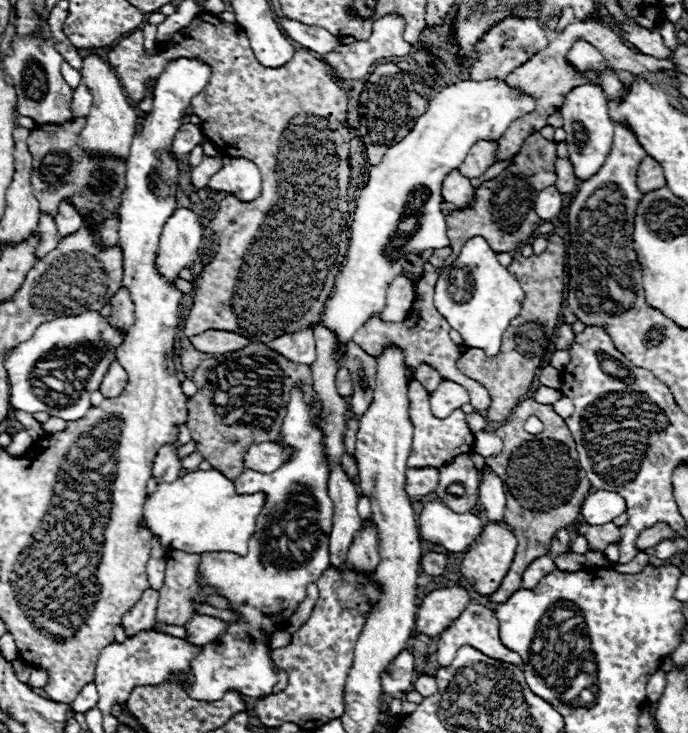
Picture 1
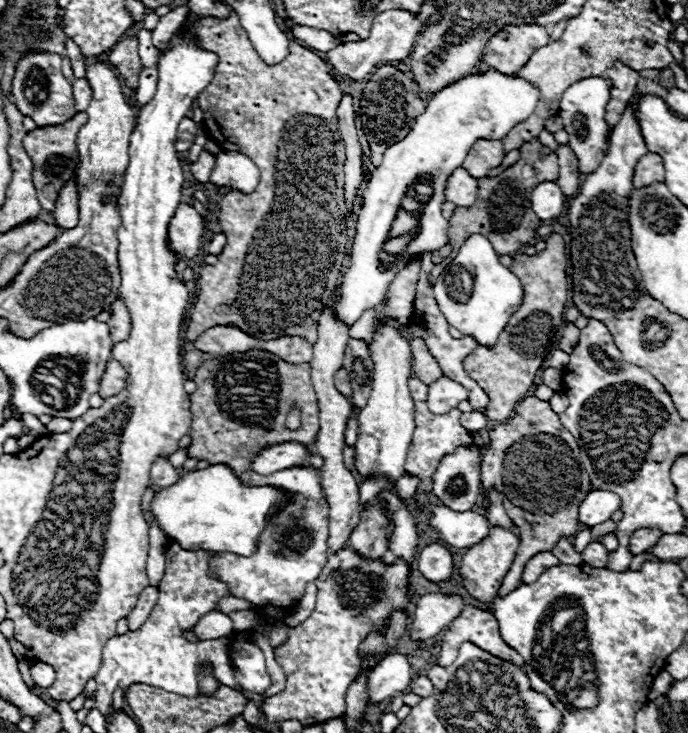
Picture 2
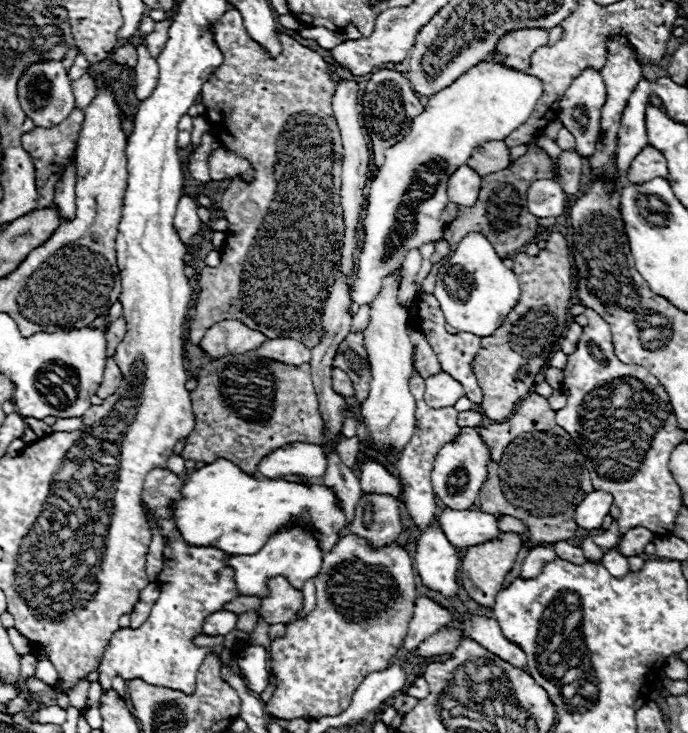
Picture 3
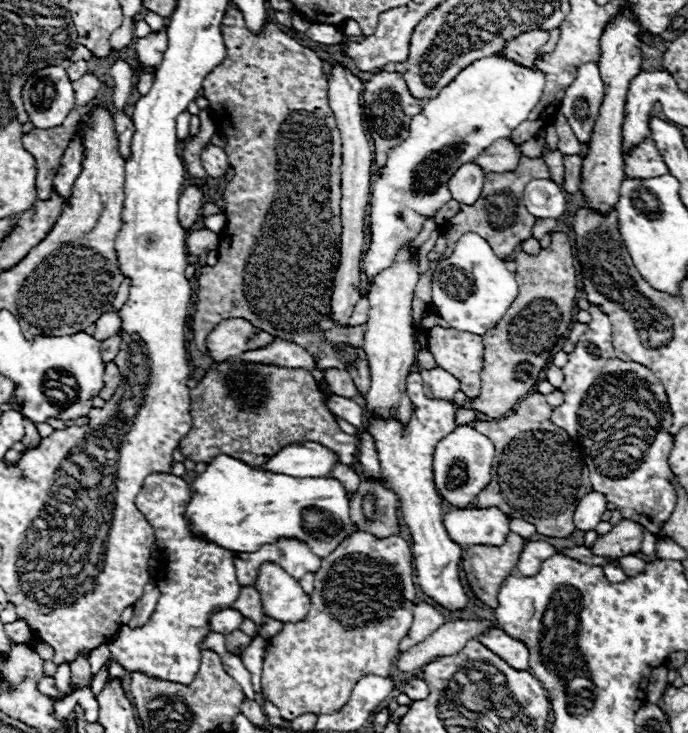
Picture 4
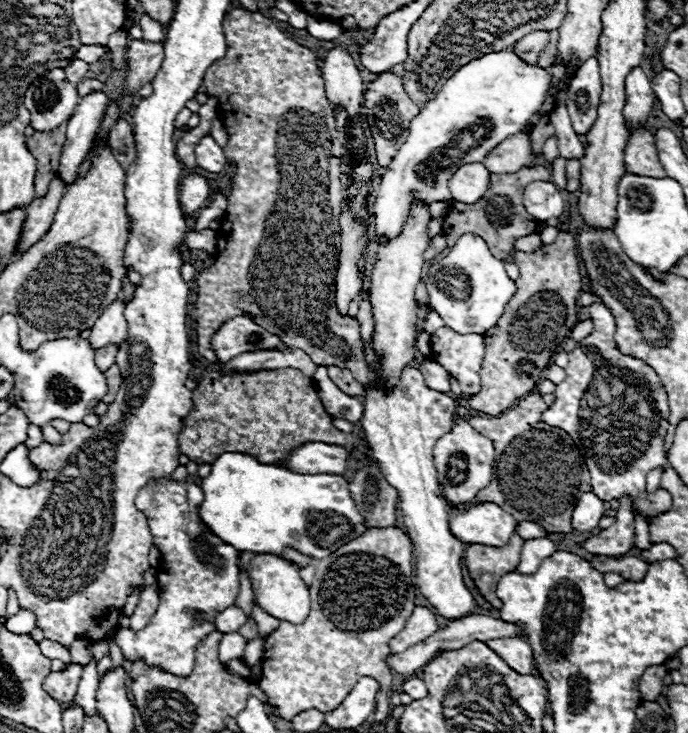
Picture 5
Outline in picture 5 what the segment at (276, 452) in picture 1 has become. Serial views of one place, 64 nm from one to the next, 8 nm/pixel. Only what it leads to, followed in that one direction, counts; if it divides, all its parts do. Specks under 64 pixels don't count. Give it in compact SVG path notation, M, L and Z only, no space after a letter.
M308 442L296 448L282 466L288 466L300 474L344 474L350 460L350 452L342 446Z

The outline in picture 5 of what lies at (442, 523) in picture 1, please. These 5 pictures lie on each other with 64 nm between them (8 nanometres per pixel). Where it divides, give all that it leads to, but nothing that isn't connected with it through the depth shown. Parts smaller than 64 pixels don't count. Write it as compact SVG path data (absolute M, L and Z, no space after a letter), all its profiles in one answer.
M494 502L476 504L450 518L450 530L466 544L484 546L506 546L510 536L516 532L518 520L504 512Z

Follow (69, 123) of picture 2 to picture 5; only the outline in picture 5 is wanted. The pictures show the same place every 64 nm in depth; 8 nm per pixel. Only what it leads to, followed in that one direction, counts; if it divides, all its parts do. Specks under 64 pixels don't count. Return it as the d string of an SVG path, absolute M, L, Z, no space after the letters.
M66 122L58 126L58 130L52 130L50 134L32 134L32 138L26 142L28 150L36 158L38 174L34 178L34 192L36 196L44 196L48 192L48 184L56 176L58 170L58 156L60 156L60 144L66 142Z

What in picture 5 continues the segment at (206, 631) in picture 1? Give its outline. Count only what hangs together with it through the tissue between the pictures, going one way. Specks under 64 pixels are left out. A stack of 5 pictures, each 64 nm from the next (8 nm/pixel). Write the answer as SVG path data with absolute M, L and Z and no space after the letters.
M234 604L234 606L226 608L222 614L218 614L218 618L216 618L216 630L222 632L222 634L238 632L248 620L250 618L244 614L244 610Z

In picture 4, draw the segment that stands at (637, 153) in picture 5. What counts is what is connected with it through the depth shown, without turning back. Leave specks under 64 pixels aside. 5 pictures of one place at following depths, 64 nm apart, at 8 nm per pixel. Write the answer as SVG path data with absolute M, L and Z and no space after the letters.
M650 136L632 148L624 162L624 172L628 178L656 178L668 174L668 168Z

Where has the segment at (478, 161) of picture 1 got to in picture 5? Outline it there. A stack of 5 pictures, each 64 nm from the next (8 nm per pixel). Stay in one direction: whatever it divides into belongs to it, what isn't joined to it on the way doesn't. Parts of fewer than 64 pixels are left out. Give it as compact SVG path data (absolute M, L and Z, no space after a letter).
M514 134L510 138L506 138L506 142L502 142L496 150L492 150L482 164L486 164L488 170L492 170L494 174L500 172L518 172L522 168L528 168L536 162L536 156L532 154L532 142L530 142L530 134Z

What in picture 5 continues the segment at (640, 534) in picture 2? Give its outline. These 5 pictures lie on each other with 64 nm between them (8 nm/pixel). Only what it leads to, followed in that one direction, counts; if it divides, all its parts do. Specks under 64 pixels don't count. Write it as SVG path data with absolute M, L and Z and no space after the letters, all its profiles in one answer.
M622 496L620 508L618 508L618 522L606 530L600 530L596 536L586 538L584 542L580 542L580 546L586 552L604 554L604 556L620 556L632 550L634 548L634 516L632 516L630 504L632 504L630 498Z

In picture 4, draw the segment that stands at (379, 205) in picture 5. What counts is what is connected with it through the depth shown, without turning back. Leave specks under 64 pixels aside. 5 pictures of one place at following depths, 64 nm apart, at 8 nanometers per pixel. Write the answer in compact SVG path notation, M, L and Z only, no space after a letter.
M494 54L466 66L436 98L424 104L422 112L410 122L410 136L388 152L388 162L380 170L380 178L372 182L368 202L372 244L362 260L368 280L390 266L396 250L412 242L424 220L450 200L448 180L458 166L476 160L496 140L508 138L538 106L544 86L544 72Z

